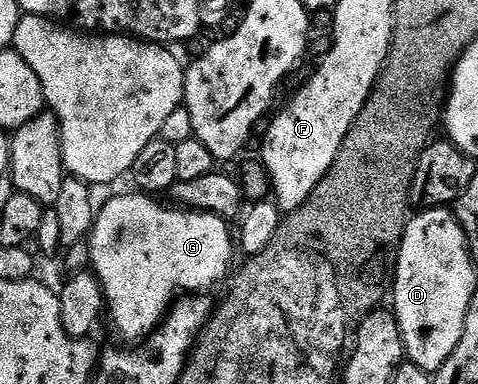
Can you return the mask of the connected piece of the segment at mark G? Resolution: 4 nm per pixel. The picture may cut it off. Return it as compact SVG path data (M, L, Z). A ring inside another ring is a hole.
M132 193L109 198L102 206L100 203L87 241L90 248L89 266L101 285L107 318L129 341L126 343L137 344L157 329L179 292L208 291L208 286L215 285L225 273L230 273L229 261L233 258L233 250L235 254L235 238L229 235L230 223L217 214L178 208L173 204L164 206L156 197Z

